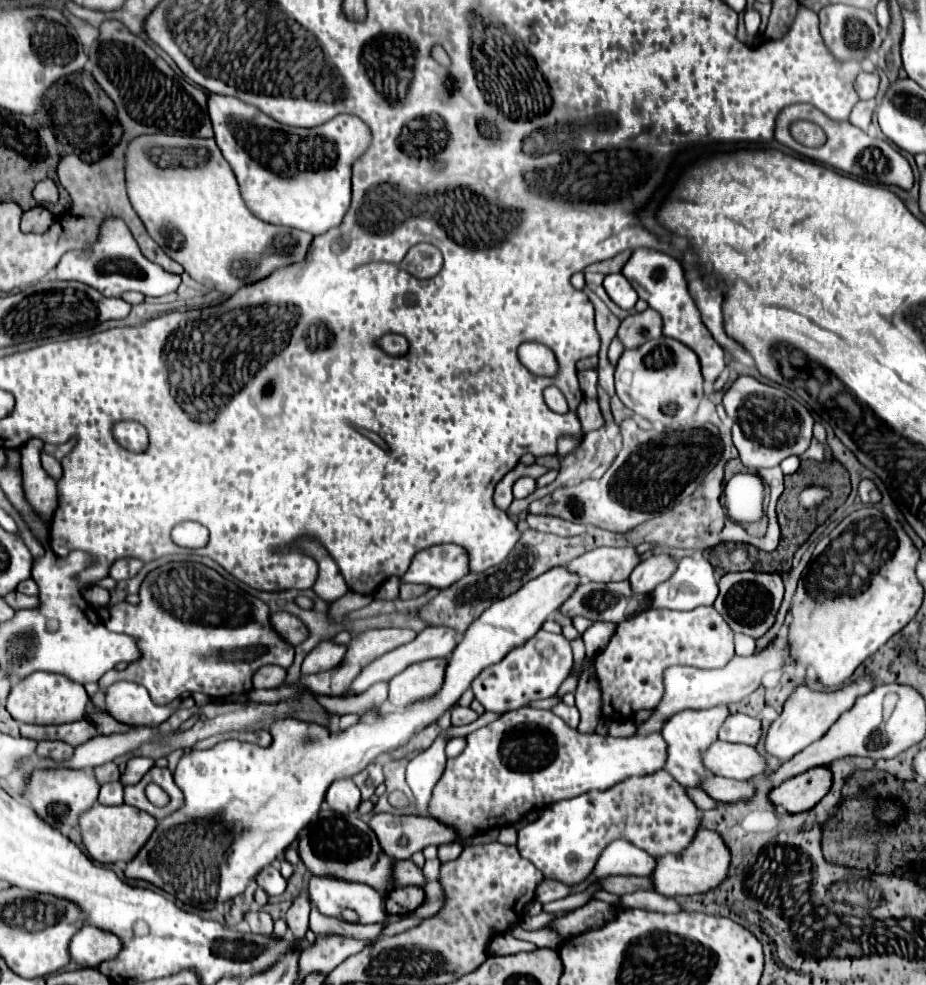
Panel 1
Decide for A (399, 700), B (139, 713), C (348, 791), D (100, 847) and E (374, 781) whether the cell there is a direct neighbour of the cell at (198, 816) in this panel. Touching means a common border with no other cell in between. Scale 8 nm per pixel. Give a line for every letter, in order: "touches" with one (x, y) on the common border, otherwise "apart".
A: touches (428, 697)
B: apart
C: touches (332, 783)
D: touches (144, 843)
E: touches (359, 771)

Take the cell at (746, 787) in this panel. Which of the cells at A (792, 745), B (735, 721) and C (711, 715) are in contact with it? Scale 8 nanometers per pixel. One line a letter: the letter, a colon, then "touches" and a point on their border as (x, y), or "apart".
A: apart
B: apart
C: touches (706, 778)

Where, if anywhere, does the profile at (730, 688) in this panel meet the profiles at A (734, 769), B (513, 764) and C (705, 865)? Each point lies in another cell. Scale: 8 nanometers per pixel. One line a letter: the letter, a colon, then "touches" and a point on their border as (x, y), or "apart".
A: apart
B: touches (648, 733)
C: apart

